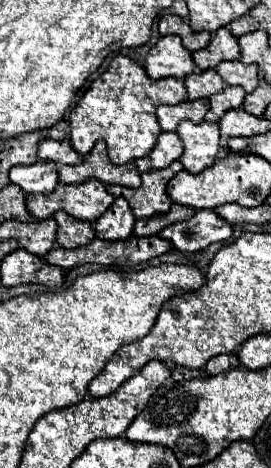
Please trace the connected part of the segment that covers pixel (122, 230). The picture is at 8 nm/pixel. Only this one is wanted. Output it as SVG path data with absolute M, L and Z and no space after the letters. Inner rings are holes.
M118 197L108 207L108 211L94 223L94 231L96 231L98 239L120 241L120 239L128 239L132 235L134 221L136 219L132 215L128 201L124 197Z

